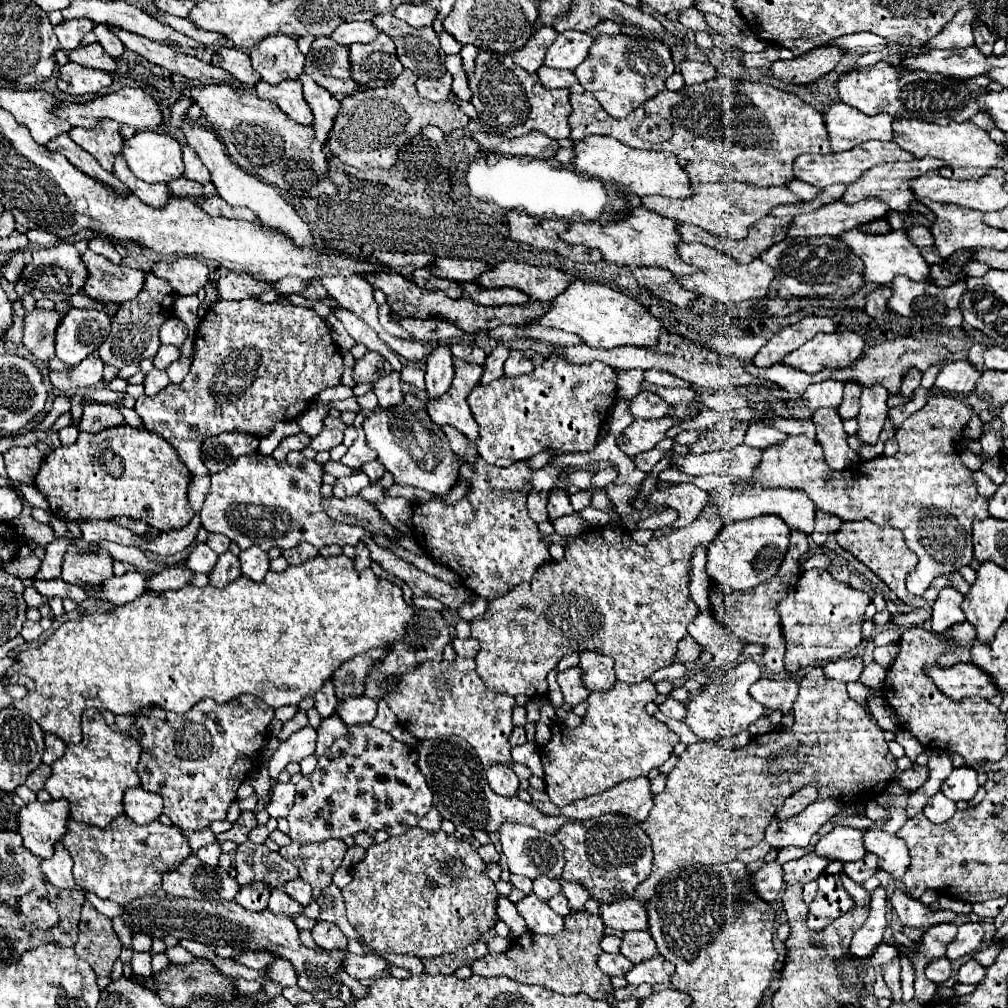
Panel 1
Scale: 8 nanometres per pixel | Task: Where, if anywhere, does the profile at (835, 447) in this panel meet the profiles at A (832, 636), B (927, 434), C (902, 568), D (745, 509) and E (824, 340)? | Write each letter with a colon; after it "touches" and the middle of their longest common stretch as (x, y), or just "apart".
A: apart
B: touches (827, 463)
C: apart
D: apart
E: apart

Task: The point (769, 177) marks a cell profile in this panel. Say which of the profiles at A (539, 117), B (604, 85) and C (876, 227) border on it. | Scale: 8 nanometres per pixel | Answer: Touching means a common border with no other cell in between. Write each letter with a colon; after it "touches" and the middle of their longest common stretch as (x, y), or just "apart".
A: touches (570, 115)
B: touches (626, 115)
C: apart

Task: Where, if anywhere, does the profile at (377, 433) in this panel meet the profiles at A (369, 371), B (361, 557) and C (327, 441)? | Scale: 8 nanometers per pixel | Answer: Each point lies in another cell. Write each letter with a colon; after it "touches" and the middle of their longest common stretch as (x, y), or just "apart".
A: apart
B: apart
C: apart

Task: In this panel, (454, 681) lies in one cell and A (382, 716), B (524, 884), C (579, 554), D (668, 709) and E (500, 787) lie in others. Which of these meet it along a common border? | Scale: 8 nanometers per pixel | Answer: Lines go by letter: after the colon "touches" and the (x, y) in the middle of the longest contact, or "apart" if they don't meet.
A: touches (391, 710)
B: apart
C: touches (484, 683)
D: apart
E: touches (499, 763)

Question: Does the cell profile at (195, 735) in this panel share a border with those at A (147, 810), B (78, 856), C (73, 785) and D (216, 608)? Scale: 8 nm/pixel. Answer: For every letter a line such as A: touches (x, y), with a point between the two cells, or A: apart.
A: touches (155, 793)
B: touches (177, 827)
C: touches (139, 756)
D: touches (235, 698)

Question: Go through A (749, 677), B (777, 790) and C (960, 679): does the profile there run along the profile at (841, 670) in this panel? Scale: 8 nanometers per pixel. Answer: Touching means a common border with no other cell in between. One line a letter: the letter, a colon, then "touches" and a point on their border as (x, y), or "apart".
A: apart
B: touches (832, 678)
C: apart

